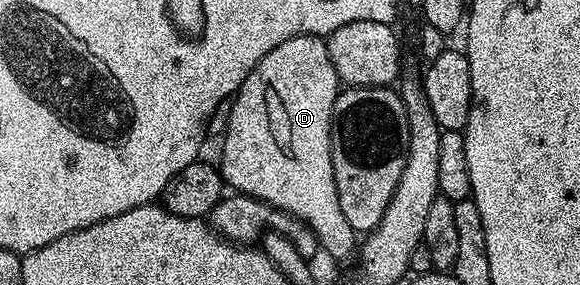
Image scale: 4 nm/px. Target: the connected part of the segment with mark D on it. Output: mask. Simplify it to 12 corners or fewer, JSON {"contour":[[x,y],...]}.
{"contour":[[325,38],[284,41],[233,96],[220,163],[237,194],[304,220],[340,210]]}

